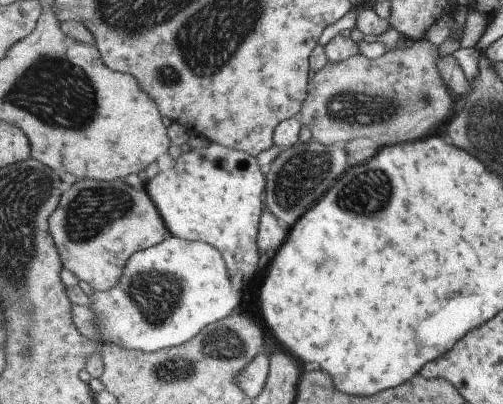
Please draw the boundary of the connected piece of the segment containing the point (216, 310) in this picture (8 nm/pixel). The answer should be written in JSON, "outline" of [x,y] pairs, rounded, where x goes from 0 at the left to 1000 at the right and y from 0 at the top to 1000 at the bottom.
{"outline":[[[336,582],[322,601],[310,604],[308,609],[296,611],[294,616],[276,621],[260,636],[260,644],[252,651],[252,666],[245,678],[245,686],[237,696],[237,703],[219,720],[187,720],[187,725],[177,735],[181,755],[179,765],[189,775],[195,787],[199,814],[201,814],[201,839],[193,844],[195,856],[187,856],[185,874],[177,876],[175,903],[171,903],[171,918],[185,938],[199,941],[205,931],[209,916],[209,899],[205,891],[205,859],[215,849],[231,847],[249,861],[258,861],[280,871],[308,871],[316,864],[350,859],[350,854],[362,854],[380,839],[386,839],[406,812],[412,812],[417,802],[425,802],[431,795],[443,792],[461,777],[461,770],[477,755],[481,745],[481,725],[477,720],[461,720],[461,696],[457,696],[455,661],[445,641],[443,626],[429,616],[419,601],[402,594],[372,594],[370,589],[360,589],[346,582]]]}

